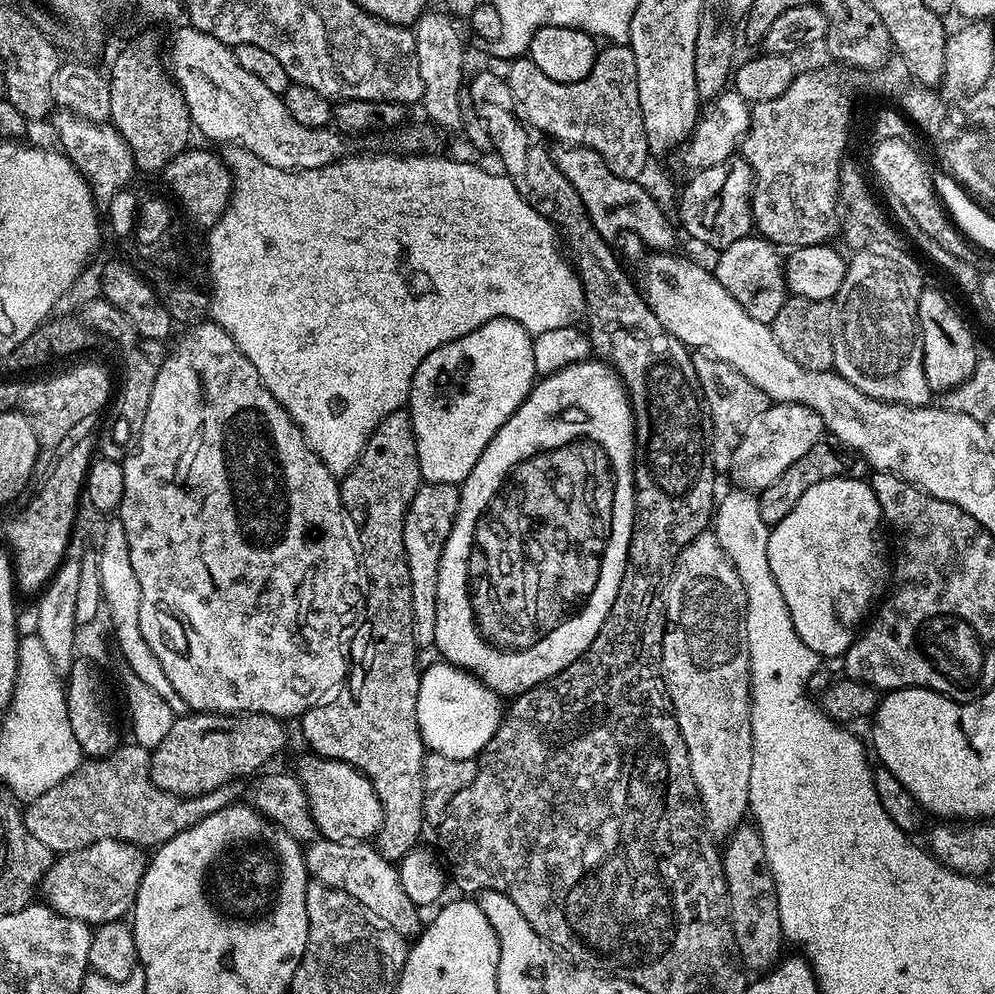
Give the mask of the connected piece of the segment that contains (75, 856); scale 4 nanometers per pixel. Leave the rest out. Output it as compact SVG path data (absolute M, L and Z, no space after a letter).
M99 840L89 848L57 855L53 864L48 867L47 874L40 879L39 895L49 908L68 918L81 920L89 926L99 926L111 920L127 917L131 913L132 903L136 901L144 869L148 867L149 857L146 852L144 856L144 852L143 847L130 844L127 840Z

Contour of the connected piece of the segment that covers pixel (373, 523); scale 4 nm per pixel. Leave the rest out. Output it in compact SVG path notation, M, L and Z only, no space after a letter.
M404 410L392 412L386 418L382 418L380 425L370 434L360 455L360 461L339 481L344 510L358 533L358 551L362 572L366 577L363 623L356 633L354 663L351 665L346 681L348 692L341 691L335 698L317 704L298 720L301 730L304 731L304 740L312 747L309 749L313 753L323 754L329 760L345 760L347 764L366 774L366 778L370 778L374 792L378 794L378 802L382 802L384 815L380 833L375 836L374 844L387 860L393 862L399 862L412 848L421 843L420 831L423 830L424 819L426 819L424 811L426 749L422 734L418 730L416 713L422 668L421 665L416 665L418 649L412 629L410 566L406 562L406 550L402 538L408 507L414 494L420 489L421 483L412 417Z

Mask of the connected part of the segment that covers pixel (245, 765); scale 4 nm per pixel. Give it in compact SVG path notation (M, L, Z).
M189 711L187 715L177 715L170 726L170 734L162 738L157 748L151 749L152 781L163 792L172 792L176 796L200 796L203 792L214 790L231 780L255 777L263 769L260 767L270 763L288 744L288 732L284 729L285 721L279 716L193 711Z

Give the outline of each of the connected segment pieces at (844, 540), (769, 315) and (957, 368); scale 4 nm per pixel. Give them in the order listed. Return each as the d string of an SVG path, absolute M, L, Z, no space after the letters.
M839 476L826 478L826 482L818 482L818 486L810 486L810 490L798 498L798 506L794 506L794 510L790 510L782 522L771 525L768 534L770 574L774 574L778 590L782 590L782 598L790 610L798 638L802 638L802 642L806 642L817 657L843 657L856 640L861 627L860 619L864 615L867 617L877 601L885 595L890 584L890 564L884 561L885 524L884 511L871 483L867 479Z
M749 234L744 236L738 242L734 242L729 248L723 249L719 253L720 256L716 260L716 268L714 267L714 275L718 278L718 282L722 282L722 286L726 286L726 290L732 292L732 296L746 310L746 314L750 314L750 318L758 318L758 322L763 324L771 324L774 318L778 318L778 312L782 310L782 306L789 298L788 277L786 275L786 260L782 255L781 249L765 240L759 234Z
M932 286L925 287L924 293L918 298L918 318L924 343L926 382L933 393L949 392L954 386L966 382L976 369L978 351L976 352L976 340L972 337L973 329L967 319L964 321L960 317L959 310Z

